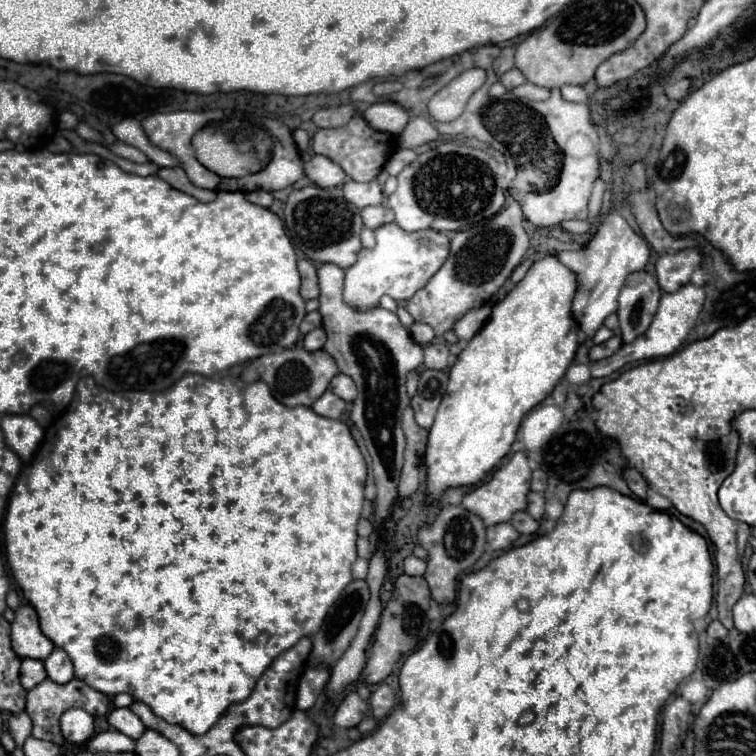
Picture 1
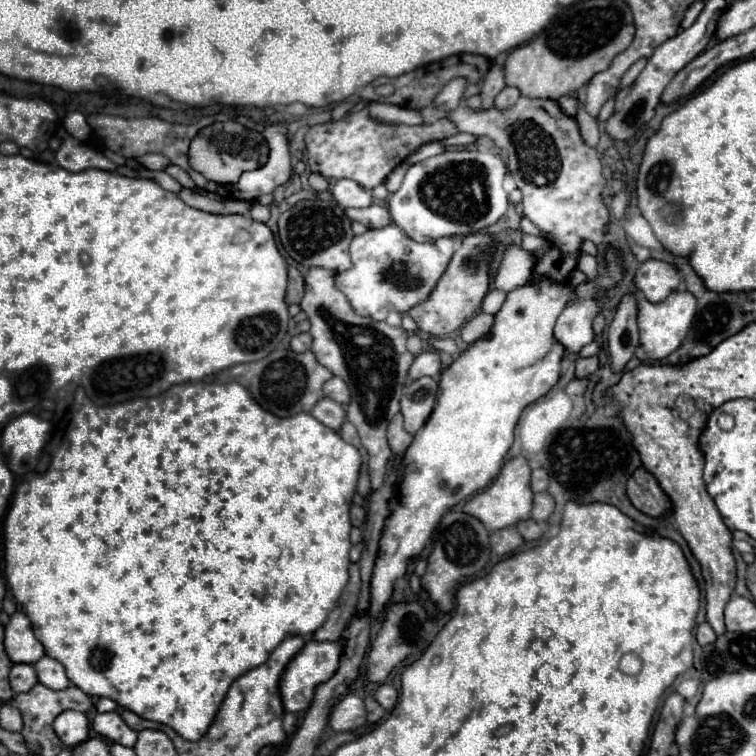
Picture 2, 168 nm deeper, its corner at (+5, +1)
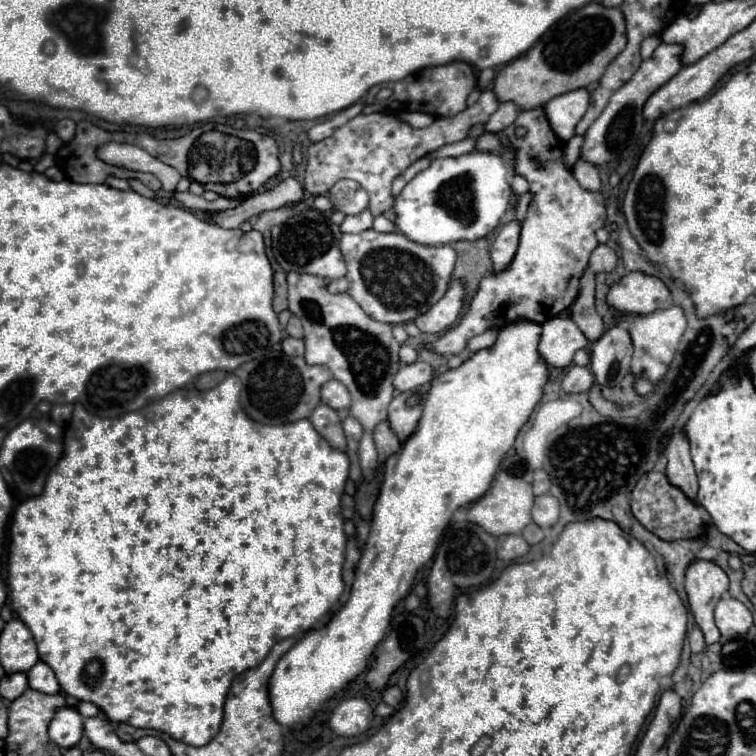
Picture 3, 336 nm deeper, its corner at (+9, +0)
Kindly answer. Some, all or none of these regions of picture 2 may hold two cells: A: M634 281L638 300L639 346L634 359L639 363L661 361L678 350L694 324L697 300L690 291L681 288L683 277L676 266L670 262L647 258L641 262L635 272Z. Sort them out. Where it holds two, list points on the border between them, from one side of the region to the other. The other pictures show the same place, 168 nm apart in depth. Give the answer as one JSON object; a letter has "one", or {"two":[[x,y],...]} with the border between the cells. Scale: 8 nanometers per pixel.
{"A":{"two":[[681,288],[674,290],[666,298],[657,302],[647,300],[637,290]]}}

